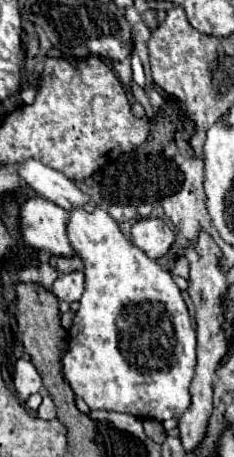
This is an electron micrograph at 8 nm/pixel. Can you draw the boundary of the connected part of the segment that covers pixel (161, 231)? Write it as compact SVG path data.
M140 219L130 227L130 241L142 249L150 259L158 259L174 243L172 229L164 223L164 219Z

